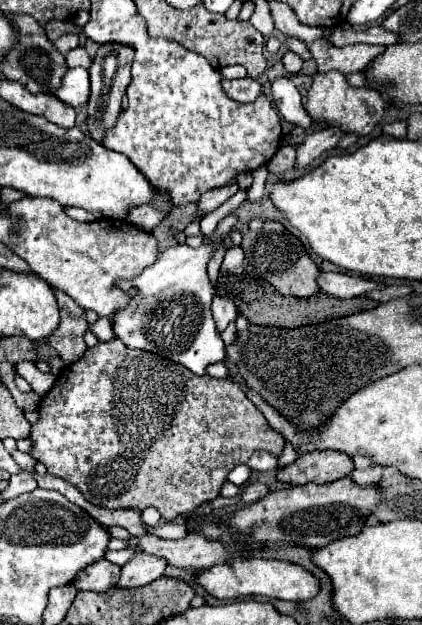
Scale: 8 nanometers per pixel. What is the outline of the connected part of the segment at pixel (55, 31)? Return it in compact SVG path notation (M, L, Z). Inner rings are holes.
M68 20L68 22L48 22L44 26L44 30L46 30L46 34L48 34L50 40L56 40L56 38L60 38L64 34L76 34L76 32L80 34L82 32L72 20Z

